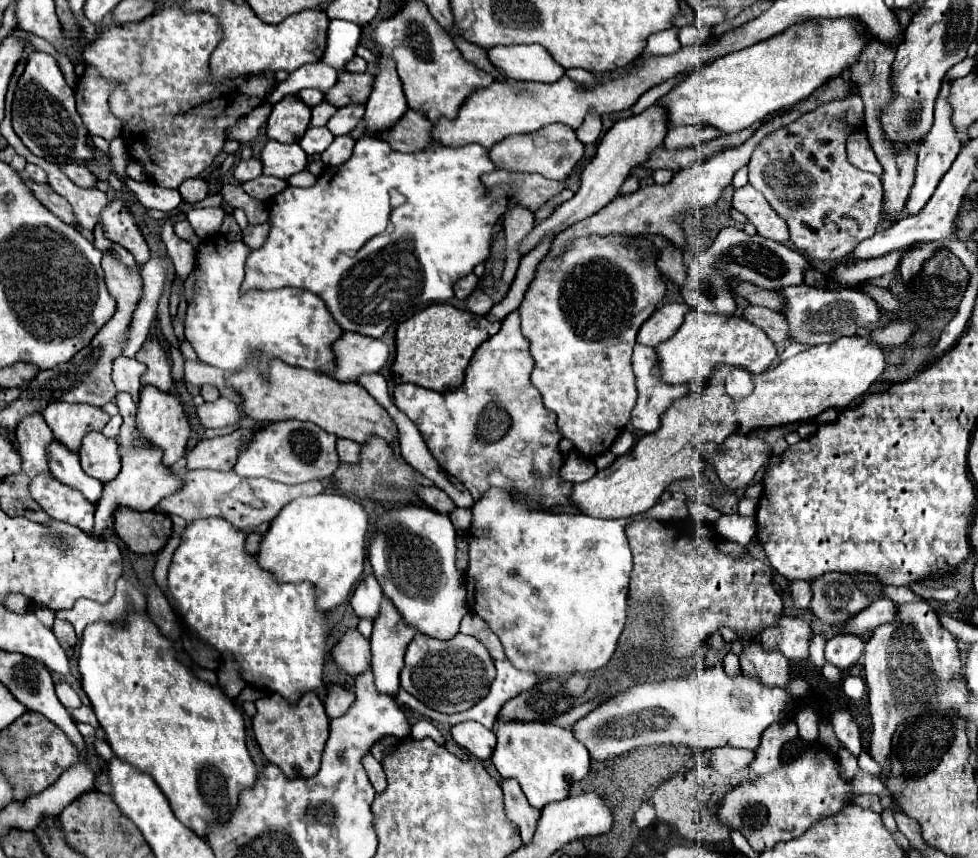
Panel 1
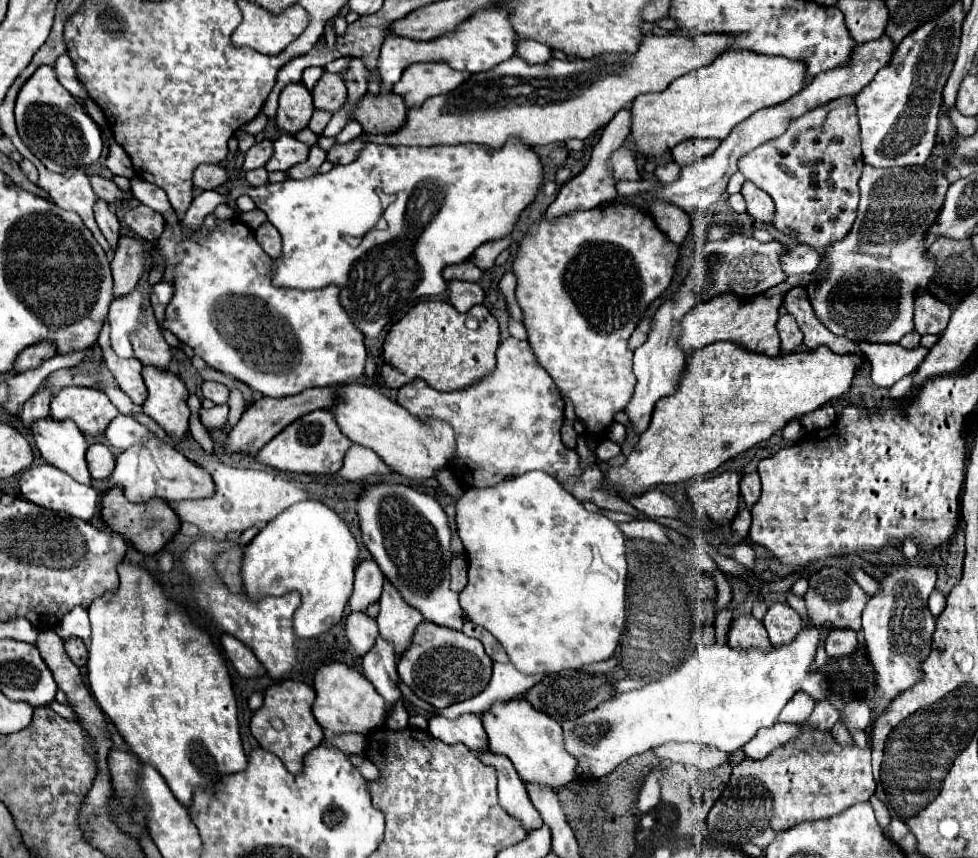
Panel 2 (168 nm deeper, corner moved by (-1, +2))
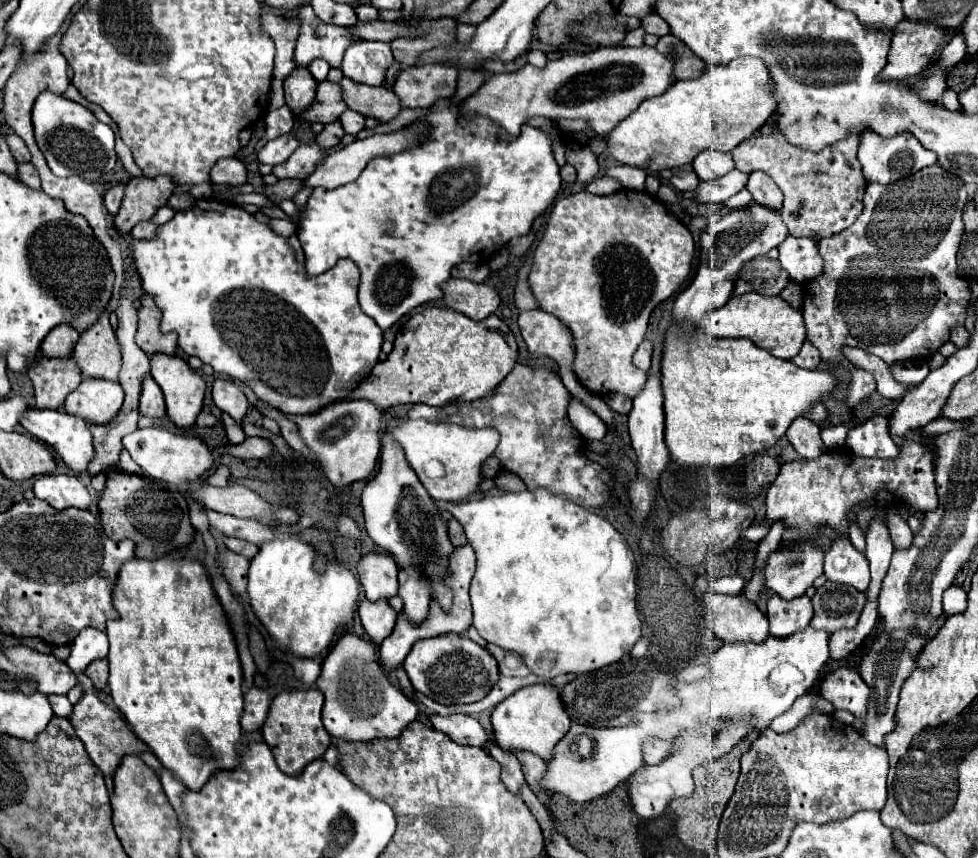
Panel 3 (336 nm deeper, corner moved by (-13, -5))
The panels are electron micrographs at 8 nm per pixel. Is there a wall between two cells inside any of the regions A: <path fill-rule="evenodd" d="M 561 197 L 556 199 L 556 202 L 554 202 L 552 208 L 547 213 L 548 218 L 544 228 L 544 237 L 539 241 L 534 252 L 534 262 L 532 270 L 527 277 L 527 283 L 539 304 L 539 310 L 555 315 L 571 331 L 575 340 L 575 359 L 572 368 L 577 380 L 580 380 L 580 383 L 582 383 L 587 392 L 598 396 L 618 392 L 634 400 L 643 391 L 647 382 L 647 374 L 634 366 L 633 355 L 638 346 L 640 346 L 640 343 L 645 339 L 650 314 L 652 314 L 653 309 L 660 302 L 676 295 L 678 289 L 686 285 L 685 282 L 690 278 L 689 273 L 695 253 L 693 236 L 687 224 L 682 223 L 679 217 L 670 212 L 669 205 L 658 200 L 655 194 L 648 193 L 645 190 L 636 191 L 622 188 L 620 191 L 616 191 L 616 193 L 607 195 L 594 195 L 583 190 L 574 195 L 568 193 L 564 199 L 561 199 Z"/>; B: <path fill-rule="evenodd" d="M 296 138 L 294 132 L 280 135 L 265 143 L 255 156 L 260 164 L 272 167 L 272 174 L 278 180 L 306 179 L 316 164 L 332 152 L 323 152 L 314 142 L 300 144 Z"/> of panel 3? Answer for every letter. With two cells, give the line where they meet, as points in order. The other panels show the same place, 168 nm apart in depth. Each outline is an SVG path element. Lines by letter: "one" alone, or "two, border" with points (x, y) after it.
A: one
B: two, border (299, 143), (292, 154), (272, 167)

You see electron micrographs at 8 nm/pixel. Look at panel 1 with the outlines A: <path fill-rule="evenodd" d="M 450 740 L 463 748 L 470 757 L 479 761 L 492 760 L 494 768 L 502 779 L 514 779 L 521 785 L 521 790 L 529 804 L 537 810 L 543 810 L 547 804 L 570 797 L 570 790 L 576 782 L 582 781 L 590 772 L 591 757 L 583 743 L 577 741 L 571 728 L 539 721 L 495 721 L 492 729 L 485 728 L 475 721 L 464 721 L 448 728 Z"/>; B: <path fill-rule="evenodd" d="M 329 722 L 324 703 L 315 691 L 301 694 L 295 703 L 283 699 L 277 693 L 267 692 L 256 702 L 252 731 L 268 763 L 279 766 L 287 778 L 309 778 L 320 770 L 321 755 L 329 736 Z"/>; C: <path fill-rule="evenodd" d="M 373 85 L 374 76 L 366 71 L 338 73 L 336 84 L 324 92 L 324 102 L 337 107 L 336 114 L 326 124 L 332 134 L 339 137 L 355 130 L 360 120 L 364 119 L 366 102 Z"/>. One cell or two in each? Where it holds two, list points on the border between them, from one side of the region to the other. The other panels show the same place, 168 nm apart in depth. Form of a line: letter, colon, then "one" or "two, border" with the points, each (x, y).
A: two, border (492, 728), (495, 744), (490, 758)
B: one
C: two, border (365, 104), (342, 105), (337, 109)

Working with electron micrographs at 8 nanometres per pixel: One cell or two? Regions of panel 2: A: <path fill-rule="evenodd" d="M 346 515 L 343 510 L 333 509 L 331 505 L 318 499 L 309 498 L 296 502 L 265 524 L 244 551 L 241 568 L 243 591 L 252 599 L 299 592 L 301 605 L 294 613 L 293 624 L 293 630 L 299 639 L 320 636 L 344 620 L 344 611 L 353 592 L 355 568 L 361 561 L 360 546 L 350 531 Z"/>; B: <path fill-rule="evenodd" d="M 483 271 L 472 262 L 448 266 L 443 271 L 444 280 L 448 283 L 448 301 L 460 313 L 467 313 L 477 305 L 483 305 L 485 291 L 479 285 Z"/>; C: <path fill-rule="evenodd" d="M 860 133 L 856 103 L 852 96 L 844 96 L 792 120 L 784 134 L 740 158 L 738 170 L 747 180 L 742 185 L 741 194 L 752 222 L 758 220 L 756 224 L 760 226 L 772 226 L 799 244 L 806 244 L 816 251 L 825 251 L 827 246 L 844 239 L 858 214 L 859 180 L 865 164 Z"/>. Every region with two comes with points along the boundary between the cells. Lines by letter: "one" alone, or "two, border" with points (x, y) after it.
A: one
B: two, border (446, 282), (451, 279), (459, 279), (478, 283)
C: two, border (747, 181), (752, 181), (773, 202), (774, 214), (772, 225)

